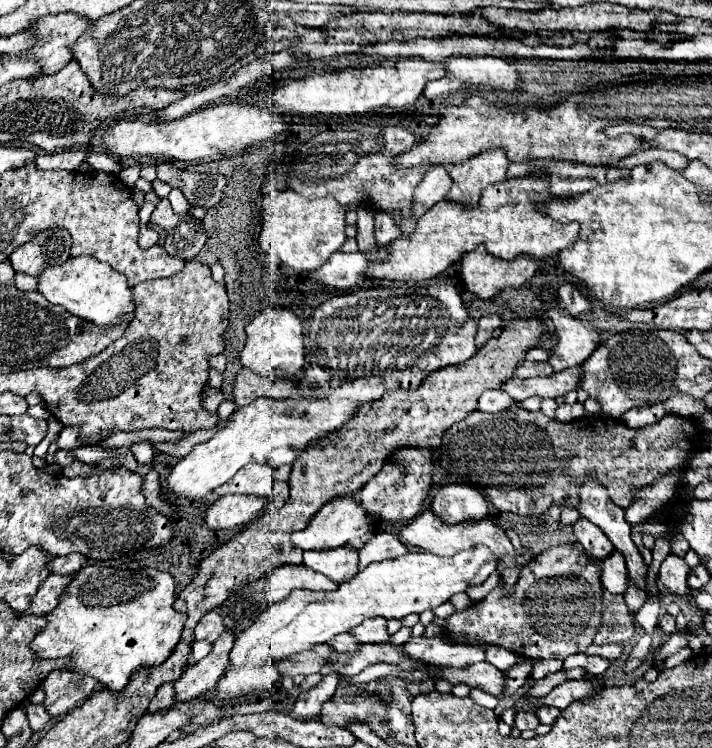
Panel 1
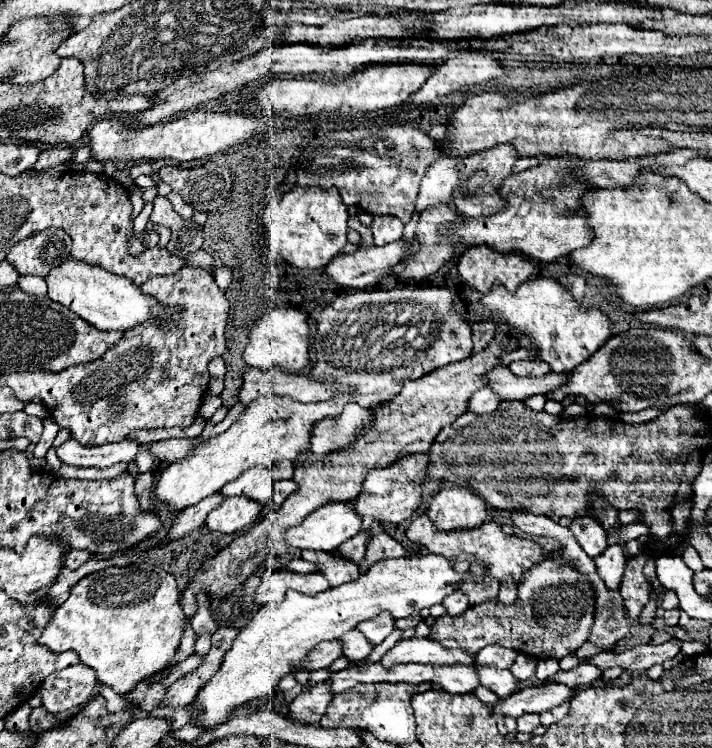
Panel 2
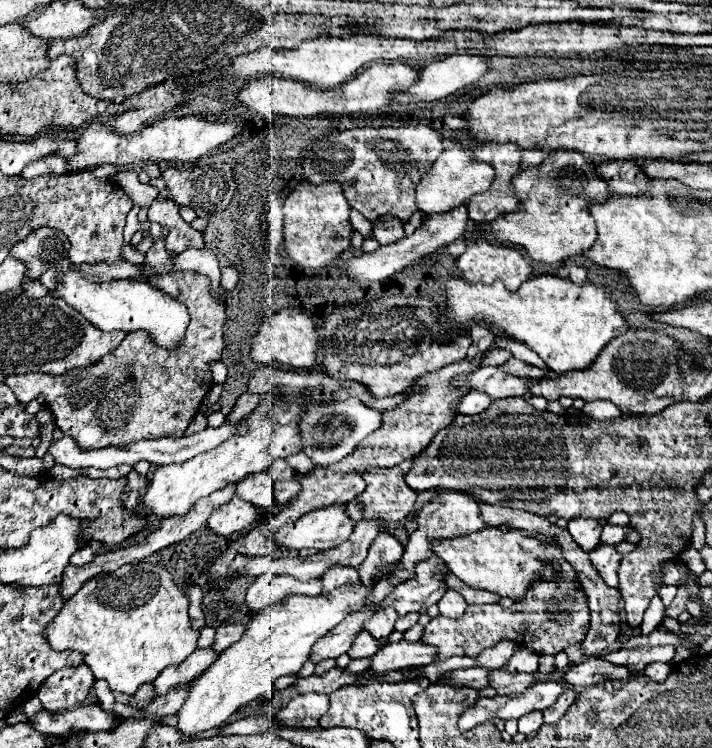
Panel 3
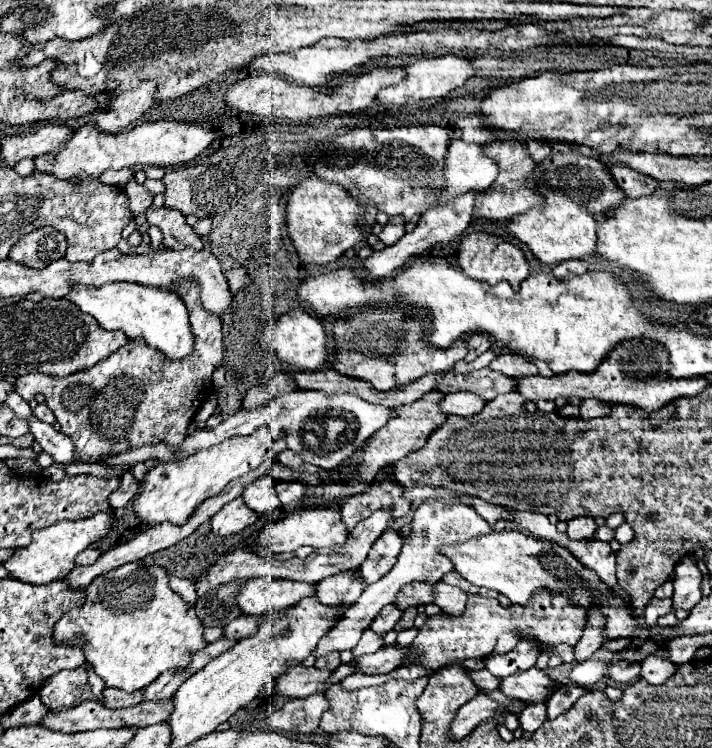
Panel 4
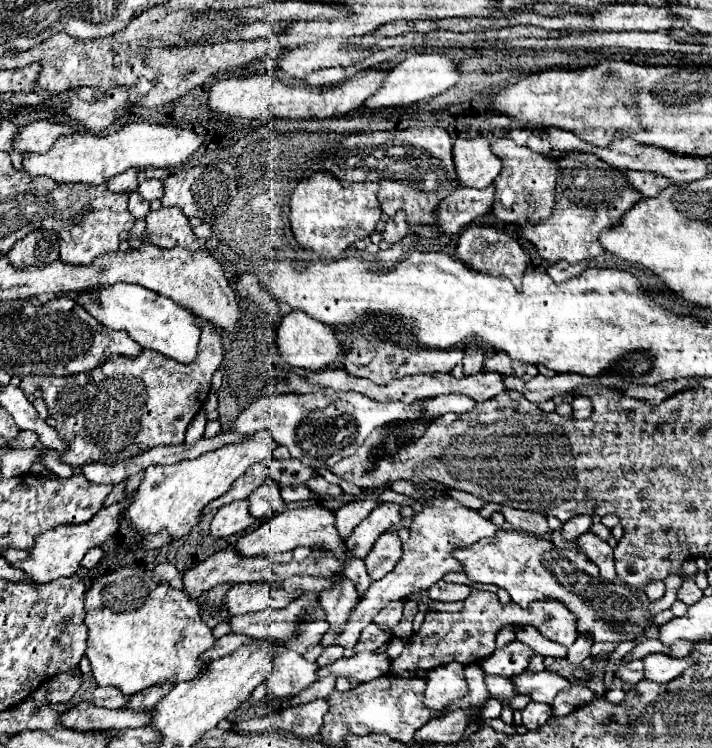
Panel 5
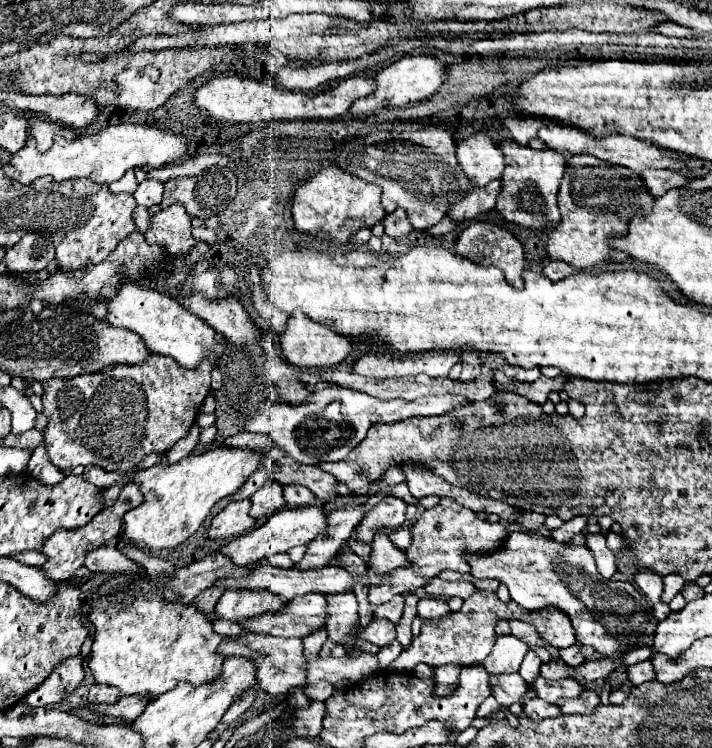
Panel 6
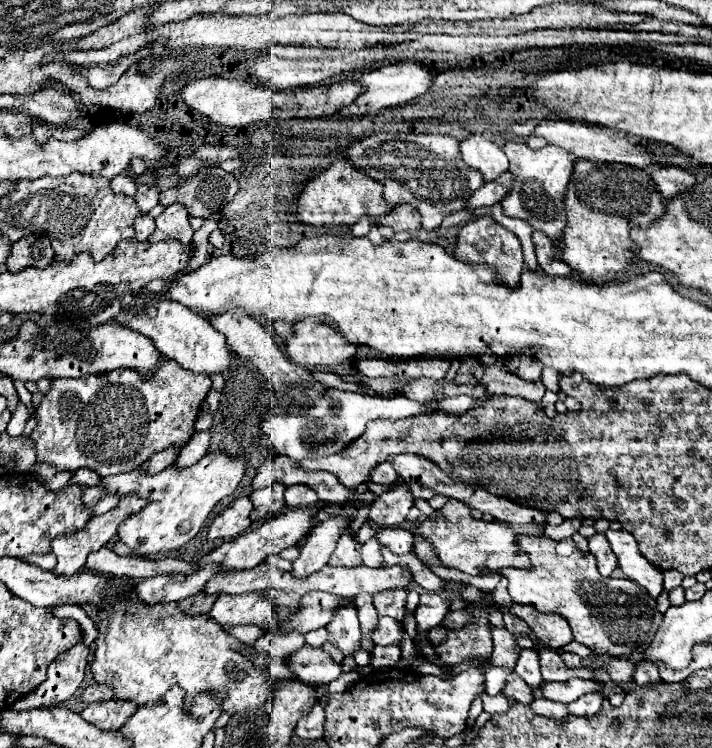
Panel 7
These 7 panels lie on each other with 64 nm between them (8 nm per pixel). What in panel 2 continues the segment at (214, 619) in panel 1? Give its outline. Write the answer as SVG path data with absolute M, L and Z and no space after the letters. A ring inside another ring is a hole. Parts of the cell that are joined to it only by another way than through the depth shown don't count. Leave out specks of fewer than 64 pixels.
M206 598L198 600L198 608L200 608L200 610L196 612L196 616L190 620L190 626L194 628L196 636L202 636L202 634L214 634L214 632L218 630L218 624L216 624L212 612L208 610L208 600L206 600Z

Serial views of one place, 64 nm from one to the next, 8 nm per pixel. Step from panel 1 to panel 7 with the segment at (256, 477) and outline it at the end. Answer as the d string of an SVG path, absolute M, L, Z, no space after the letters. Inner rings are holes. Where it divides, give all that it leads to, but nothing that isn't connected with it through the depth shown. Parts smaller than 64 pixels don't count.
M274 482L266 488L260 488L260 490L254 490L250 494L250 500L254 504L254 510L252 510L252 520L266 520L266 518L272 518L272 516L278 516L284 512L284 484L280 482Z

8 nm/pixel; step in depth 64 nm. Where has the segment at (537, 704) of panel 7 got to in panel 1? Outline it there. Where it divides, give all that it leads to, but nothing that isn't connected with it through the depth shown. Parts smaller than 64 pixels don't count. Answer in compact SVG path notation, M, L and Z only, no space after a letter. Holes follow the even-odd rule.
M518 712L516 714L516 718L514 718L514 726L520 730L520 732L524 732L524 730L534 730L534 728L538 728L538 718L536 718L536 714L534 712Z

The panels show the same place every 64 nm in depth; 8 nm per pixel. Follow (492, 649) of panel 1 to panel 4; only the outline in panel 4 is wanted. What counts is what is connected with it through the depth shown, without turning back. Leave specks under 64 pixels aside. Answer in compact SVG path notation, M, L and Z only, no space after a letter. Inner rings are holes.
M504 634L504 636L498 640L498 644L496 644L496 648L494 648L494 652L492 652L490 656L510 652L518 642L520 642L520 636L516 636L516 634Z

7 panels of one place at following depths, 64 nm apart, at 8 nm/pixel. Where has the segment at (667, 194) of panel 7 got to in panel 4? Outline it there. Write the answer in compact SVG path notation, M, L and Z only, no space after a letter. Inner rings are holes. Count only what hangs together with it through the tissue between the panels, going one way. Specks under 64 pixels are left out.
M608 164L608 172L610 176L614 176L616 186L628 196L628 198L640 198L640 196L648 196L656 190L658 182L650 176L644 176L636 170L632 170L626 164Z

